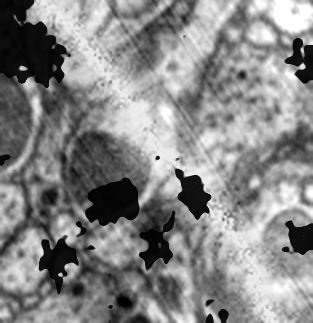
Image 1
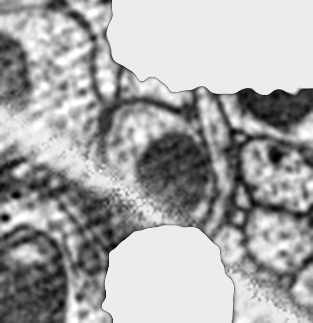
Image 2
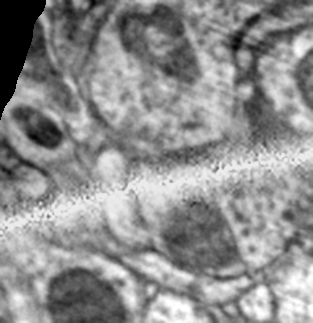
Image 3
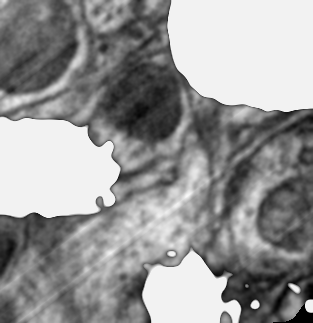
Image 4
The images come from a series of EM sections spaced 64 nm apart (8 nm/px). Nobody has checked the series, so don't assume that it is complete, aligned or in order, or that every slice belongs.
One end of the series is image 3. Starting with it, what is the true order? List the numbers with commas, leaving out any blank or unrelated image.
3, 2, 4, 1

